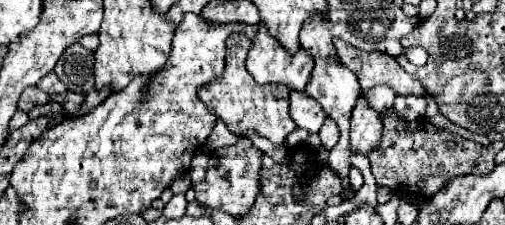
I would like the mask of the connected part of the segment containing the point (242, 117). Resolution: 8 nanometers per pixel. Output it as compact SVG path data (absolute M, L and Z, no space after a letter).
M231 35L227 39L223 77L213 81L211 85L201 87L199 97L237 137L245 137L247 131L255 131L259 137L265 137L275 145L283 145L287 141L287 135L297 129L297 125L289 117L289 89L285 85L257 85L245 69L247 53L249 39L241 35Z

